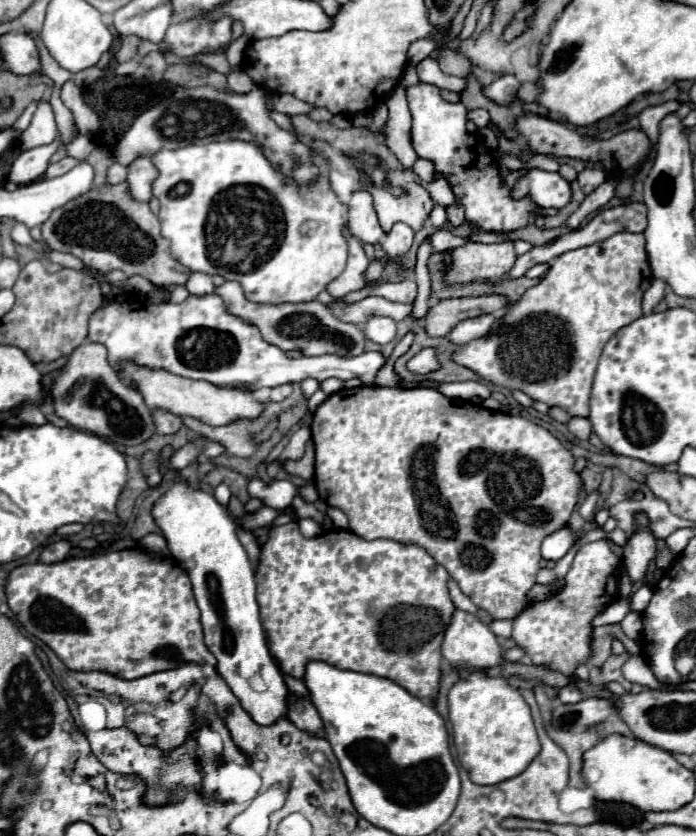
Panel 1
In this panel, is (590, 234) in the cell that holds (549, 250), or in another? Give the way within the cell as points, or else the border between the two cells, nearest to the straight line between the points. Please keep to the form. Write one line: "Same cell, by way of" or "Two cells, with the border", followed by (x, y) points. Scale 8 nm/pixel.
Same cell, by way of (570, 240)

